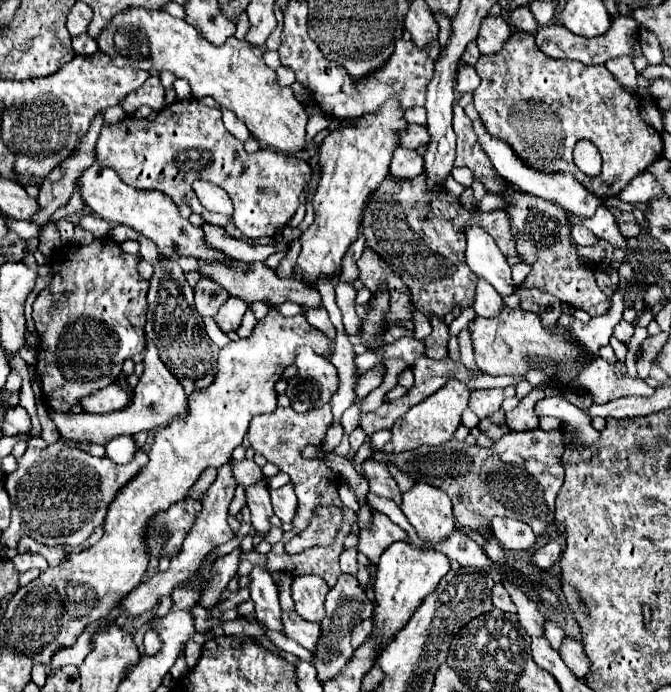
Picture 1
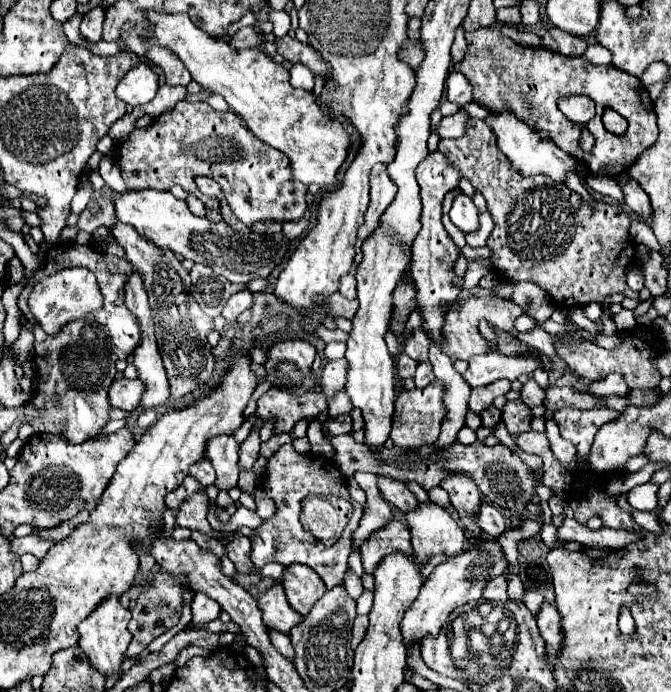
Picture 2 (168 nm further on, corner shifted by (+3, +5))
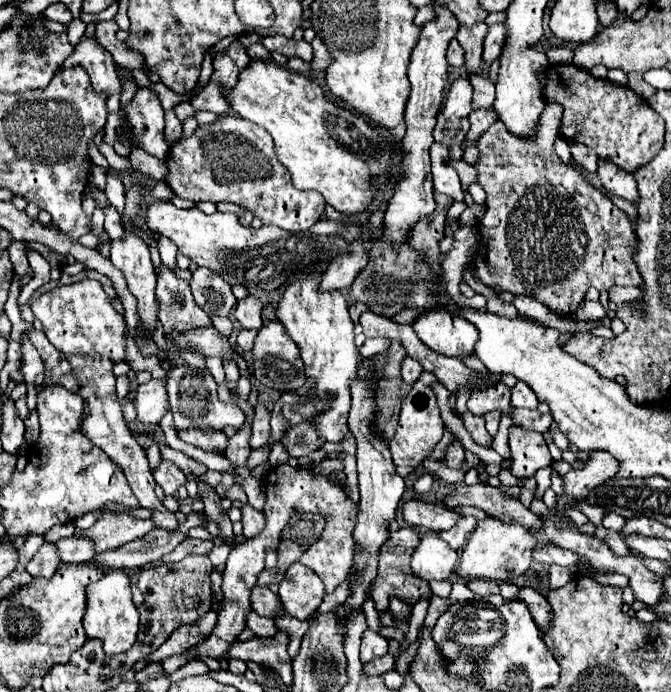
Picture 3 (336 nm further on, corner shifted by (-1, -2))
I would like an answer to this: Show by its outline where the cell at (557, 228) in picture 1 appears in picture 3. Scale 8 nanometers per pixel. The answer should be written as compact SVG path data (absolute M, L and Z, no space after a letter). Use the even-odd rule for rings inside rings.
M545 104L545 110L541 112L541 136L537 136L533 144L529 144L529 140L517 140L499 120L477 140L479 160L473 166L477 170L477 184L487 192L487 208L479 220L481 248L473 266L483 284L491 288L499 286L515 296L531 296L551 310L569 316L585 300L587 288L607 292L613 286L641 288L643 278L633 260L637 252L637 236L629 216L603 192L593 188L577 168L565 166L557 158L553 142L557 140L561 114L561 104Z

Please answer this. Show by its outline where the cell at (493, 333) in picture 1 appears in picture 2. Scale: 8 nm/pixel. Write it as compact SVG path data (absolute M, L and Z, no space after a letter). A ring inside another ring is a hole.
M467 297L467 299L457 299L455 303L447 305L445 311L445 325L443 325L443 333L445 333L445 345L441 349L445 349L445 353L449 353L449 357L453 359L463 359L469 361L473 355L483 355L489 353L493 349L493 345L483 339L483 335L479 333L479 321L487 319L491 325L517 335L513 321L523 315L523 309L519 305L515 305L513 301L505 301L505 299L497 299L497 297Z

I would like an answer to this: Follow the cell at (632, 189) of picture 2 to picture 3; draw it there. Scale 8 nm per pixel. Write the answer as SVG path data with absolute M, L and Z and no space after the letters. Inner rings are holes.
M599 160L597 176L599 176L605 190L617 194L619 198L623 198L631 204L637 204L639 194L637 194L637 182L635 182L633 174L617 172L617 168L613 168L613 164L605 164L603 160Z

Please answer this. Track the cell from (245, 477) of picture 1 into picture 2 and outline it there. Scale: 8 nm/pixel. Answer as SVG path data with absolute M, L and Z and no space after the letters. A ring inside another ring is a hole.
M221 435L213 437L209 445L205 445L205 457L211 459L215 471L217 471L217 481L215 485L221 491L229 491L237 483L237 461L239 461L239 443L233 439L233 435Z

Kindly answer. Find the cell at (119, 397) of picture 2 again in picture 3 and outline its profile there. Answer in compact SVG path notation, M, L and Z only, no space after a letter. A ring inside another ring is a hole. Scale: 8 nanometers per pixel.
M159 380L141 384L135 392L127 394L127 400L133 402L137 410L137 420L143 424L157 424L169 408L167 388Z

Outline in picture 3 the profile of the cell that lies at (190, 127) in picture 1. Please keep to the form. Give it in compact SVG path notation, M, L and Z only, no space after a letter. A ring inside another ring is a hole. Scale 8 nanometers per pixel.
M221 116L211 124L197 126L197 130L183 140L177 140L167 156L167 186L175 196L187 198L193 202L233 202L253 212L253 216L261 218L263 224L273 224L289 232L309 230L323 214L325 200L319 192L301 192L293 188L289 180L289 170L277 160L273 152L271 136L257 124L243 120L239 116Z

